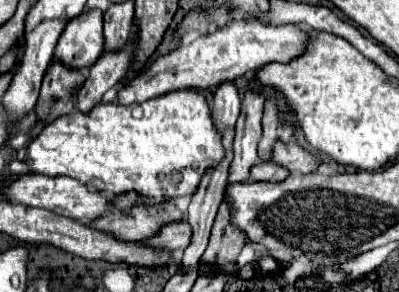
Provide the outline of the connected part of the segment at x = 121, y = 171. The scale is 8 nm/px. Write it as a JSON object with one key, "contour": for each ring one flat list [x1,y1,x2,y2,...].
{"contour":[[177,90,163,94,159,98,147,100,141,104,143,116,133,118,131,106,121,104,99,104,89,116,81,112,73,112,69,116,61,116,55,122,47,124,39,138,31,140,29,146,19,150,21,160,35,172,45,176,69,176,79,182,95,186,99,192,107,196,119,196,123,192,137,192,141,196,171,200,179,196,193,194,201,178,207,170,213,170,225,158,225,148,221,144,221,130,215,128,213,110,207,104,205,96,199,90]]}

